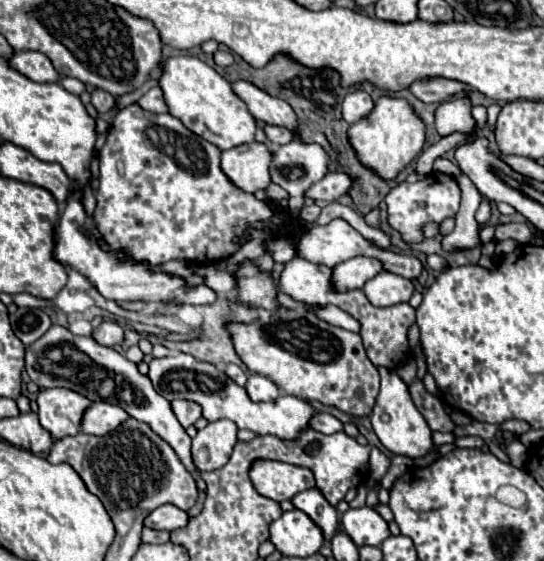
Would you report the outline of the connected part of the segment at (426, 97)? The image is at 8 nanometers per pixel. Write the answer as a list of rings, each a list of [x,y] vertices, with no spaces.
[[[444,77],[418,79],[408,89],[414,97],[418,97],[424,103],[438,103],[438,101],[442,101],[442,97],[450,97],[450,93],[458,93],[462,89],[468,91],[468,87],[464,83],[454,81],[454,79],[444,79]]]

